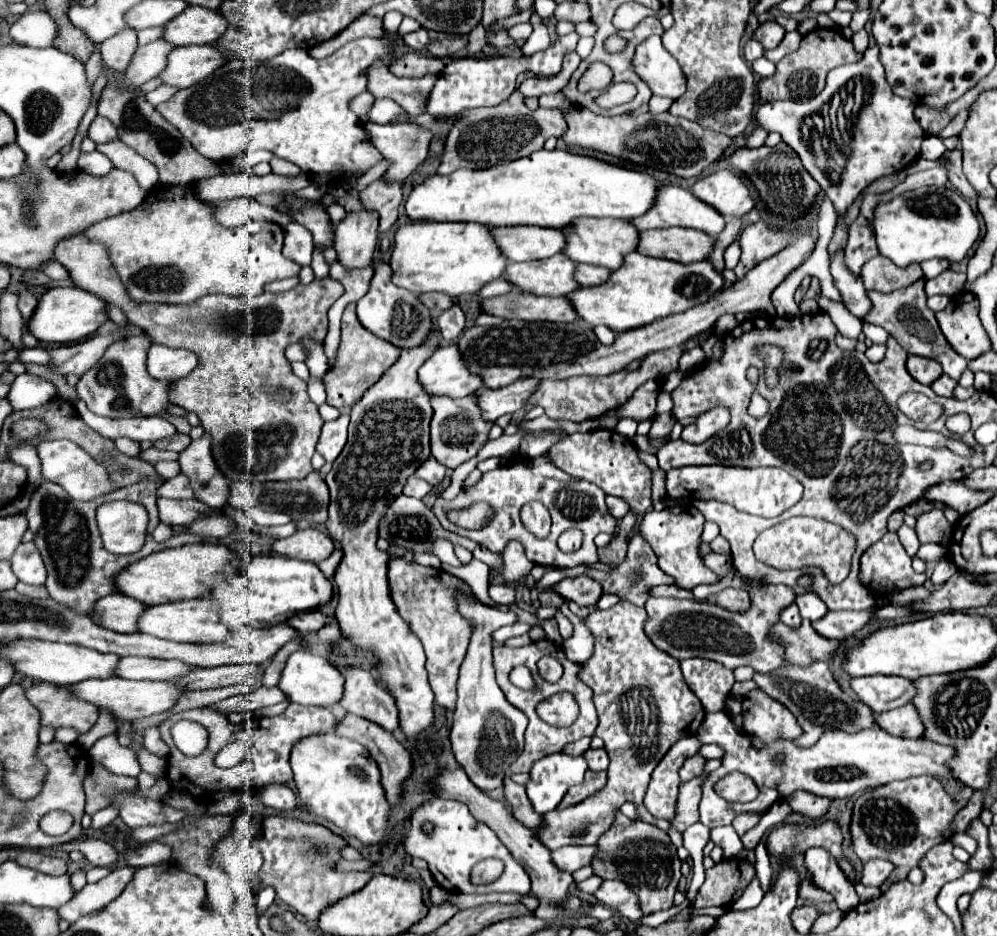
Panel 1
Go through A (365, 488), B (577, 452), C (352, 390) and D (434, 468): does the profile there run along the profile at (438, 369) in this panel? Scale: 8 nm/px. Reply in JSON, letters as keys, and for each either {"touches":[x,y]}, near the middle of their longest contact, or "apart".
{"A":{"touches":[417,371]},"B":"apart","C":"apart","D":"apart"}

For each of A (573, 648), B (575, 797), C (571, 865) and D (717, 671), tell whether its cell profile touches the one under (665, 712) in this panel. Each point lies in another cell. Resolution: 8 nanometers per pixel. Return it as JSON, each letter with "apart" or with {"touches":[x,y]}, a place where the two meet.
{"A":{"touches":[593,641]},"B":{"touches":[586,798]},"C":{"touches":[572,845]},"D":{"touches":[690,688]}}

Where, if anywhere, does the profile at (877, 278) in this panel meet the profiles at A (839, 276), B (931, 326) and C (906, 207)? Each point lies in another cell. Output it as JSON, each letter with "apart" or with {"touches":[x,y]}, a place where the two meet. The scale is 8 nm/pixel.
{"A":{"touches":[862,282]},"B":{"touches":[895,289]},"C":{"touches":[898,264]}}

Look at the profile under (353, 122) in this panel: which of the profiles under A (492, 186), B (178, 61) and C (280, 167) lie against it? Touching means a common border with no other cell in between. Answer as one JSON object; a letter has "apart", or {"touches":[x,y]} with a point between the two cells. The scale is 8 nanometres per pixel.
{"A":"apart","B":{"touches":[203,79]},"C":{"touches":[288,161]}}

